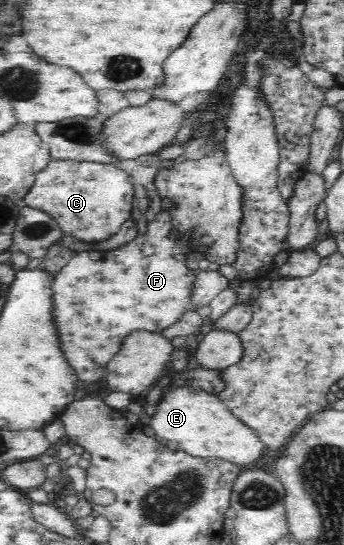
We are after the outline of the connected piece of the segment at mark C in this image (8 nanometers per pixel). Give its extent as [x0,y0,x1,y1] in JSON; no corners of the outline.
[24,159,134,241]

